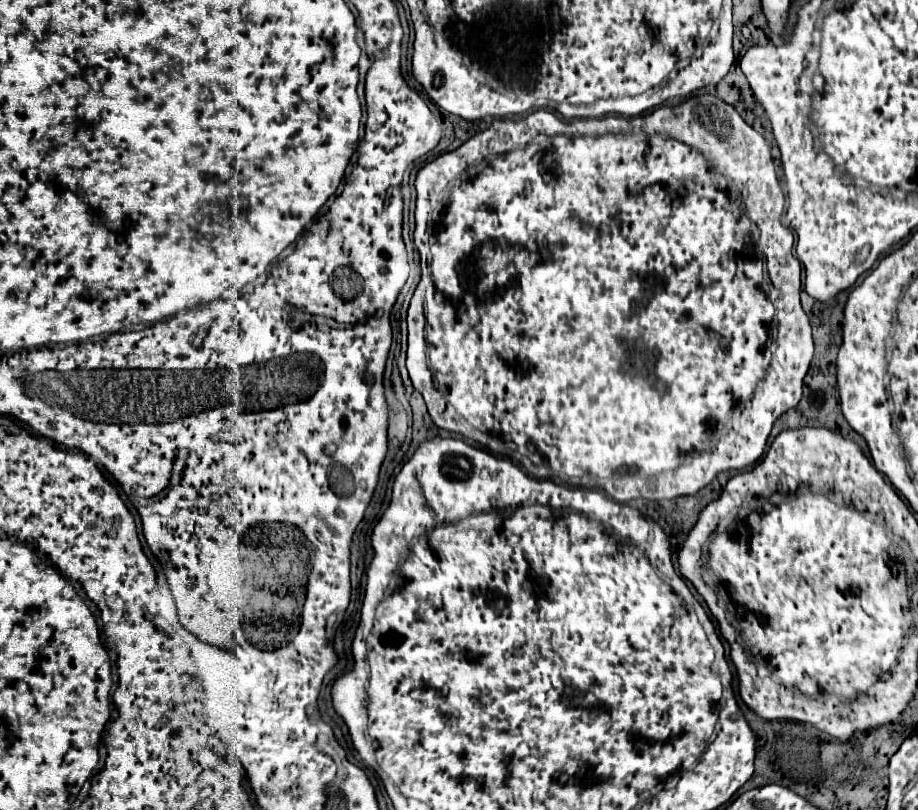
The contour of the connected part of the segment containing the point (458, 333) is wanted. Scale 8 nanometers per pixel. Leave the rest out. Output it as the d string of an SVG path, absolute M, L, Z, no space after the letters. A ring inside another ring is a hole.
M695 95L687 101L683 101L679 107L659 107L653 113L631 117L631 119L605 117L605 119L565 121L565 119L559 119L553 111L545 111L545 109L533 111L525 119L519 119L519 121L495 119L489 129L473 135L461 147L457 147L449 153L443 153L435 161L421 167L417 173L417 179L415 179L415 189L417 189L417 211L415 211L417 227L415 227L413 239L415 239L415 247L421 253L421 269L423 271L421 271L421 283L417 285L417 289L413 293L413 299L409 305L409 315L407 315L409 349L407 349L406 368L411 381L413 381L413 387L423 395L429 415L437 427L457 433L465 439L473 439L477 443L481 441L479 437L483 437L481 445L487 451L491 451L495 455L509 457L515 463L521 463L521 459L529 459L529 463L525 461L521 465L527 467L527 471L531 471L531 475L537 479L555 479L555 481L561 481L563 485L571 485L571 487L601 489L617 503L627 503L637 497L643 497L649 501L661 501L661 499L675 499L681 495L695 495L699 489L709 485L717 477L717 473L727 471L727 469L743 469L749 463L755 463L765 451L765 443L769 439L773 421L799 403L803 377L805 377L811 357L813 357L813 337L811 337L809 317L805 315L805 311L801 309L801 303L799 303L801 265L791 253L793 233L791 233L791 229L783 227L779 221L779 217L783 213L785 197L781 193L781 187L779 187L779 181L775 175L771 147L767 145L763 135L759 135L751 125L747 125L743 121L743 117L731 105L723 103L719 97ZM621 471L627 471L629 475L635 473L635 475L647 477L647 479L625 479L625 477L621 477Z

